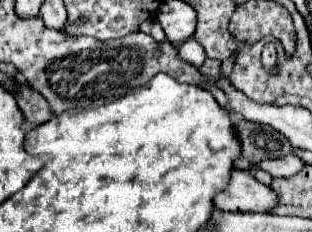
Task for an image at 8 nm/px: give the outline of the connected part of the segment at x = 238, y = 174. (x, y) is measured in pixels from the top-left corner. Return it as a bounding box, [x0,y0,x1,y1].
[214,169,278,213]

